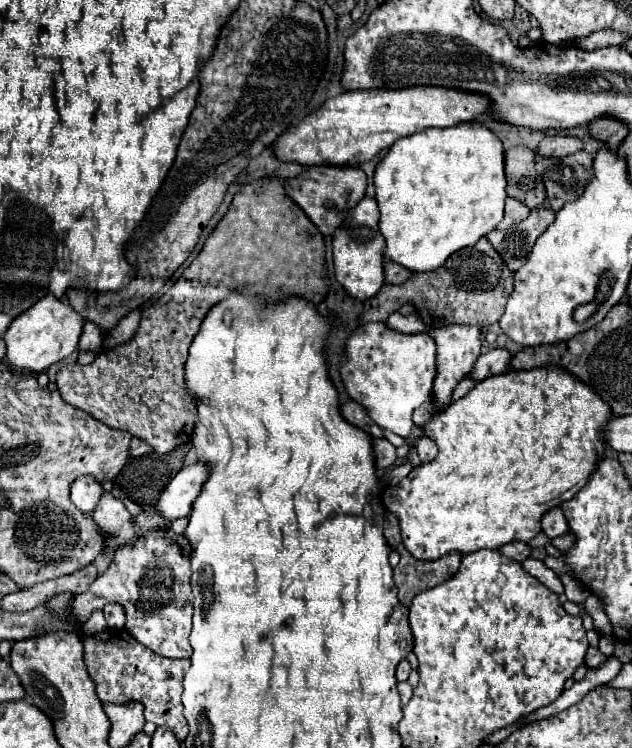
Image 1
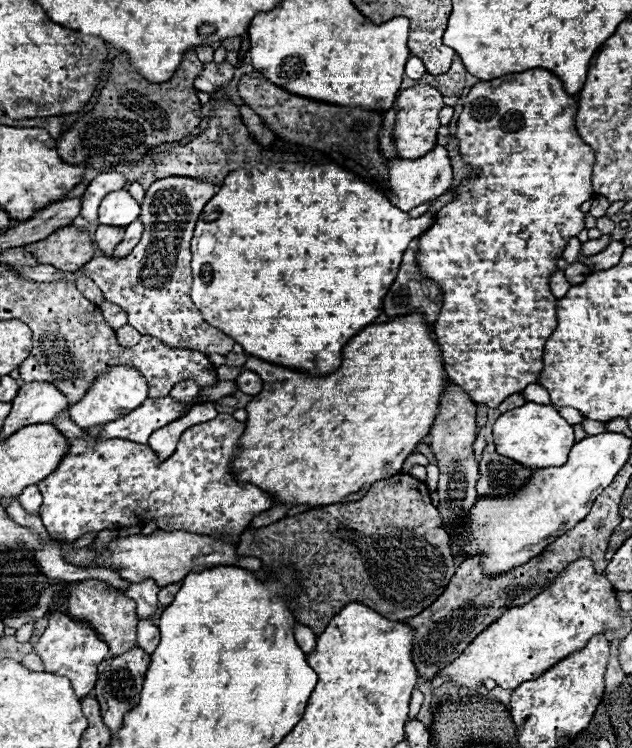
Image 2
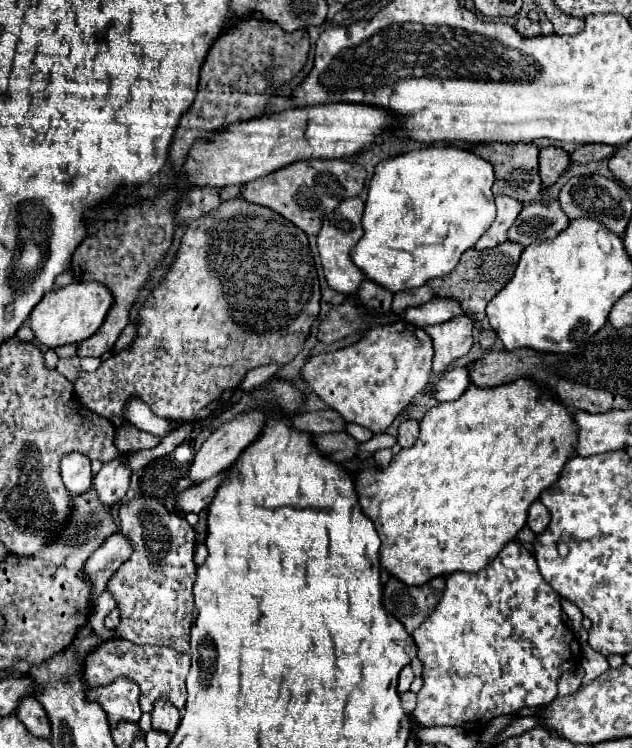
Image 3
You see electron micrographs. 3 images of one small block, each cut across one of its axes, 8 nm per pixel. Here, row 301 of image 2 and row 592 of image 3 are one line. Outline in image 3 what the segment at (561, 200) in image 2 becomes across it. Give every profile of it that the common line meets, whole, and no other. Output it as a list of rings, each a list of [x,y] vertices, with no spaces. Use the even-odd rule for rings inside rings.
[[[520,542],[506,544],[482,572],[450,574],[442,600],[436,604],[432,616],[412,632],[412,638],[418,646],[418,658],[424,664],[424,686],[410,714],[412,722],[418,726],[458,726],[480,732],[496,716],[546,706],[558,694],[558,678],[578,668],[582,660],[580,642],[562,622],[558,594],[542,580],[534,554]]]

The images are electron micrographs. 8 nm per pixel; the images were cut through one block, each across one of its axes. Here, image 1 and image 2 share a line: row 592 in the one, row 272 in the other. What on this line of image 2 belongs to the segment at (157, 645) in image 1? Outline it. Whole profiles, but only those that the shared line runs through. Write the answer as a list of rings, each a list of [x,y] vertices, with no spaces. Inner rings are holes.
[[[170,176],[156,180],[148,190],[142,200],[142,212],[140,220],[144,222],[144,232],[136,248],[122,260],[98,256],[90,260],[90,264],[84,266],[86,276],[98,284],[98,288],[104,292],[104,298],[110,300],[112,304],[118,304],[126,314],[128,314],[128,324],[134,326],[140,334],[150,334],[154,338],[160,338],[164,344],[174,346],[174,348],[190,348],[198,350],[202,354],[222,354],[226,356],[234,340],[220,332],[218,328],[212,328],[210,324],[204,322],[202,314],[194,306],[190,298],[192,290],[192,268],[190,268],[190,240],[192,232],[196,226],[196,220],[204,208],[204,204],[214,196],[214,186],[206,184],[204,180],[194,180],[194,178],[180,178],[180,176]]]

